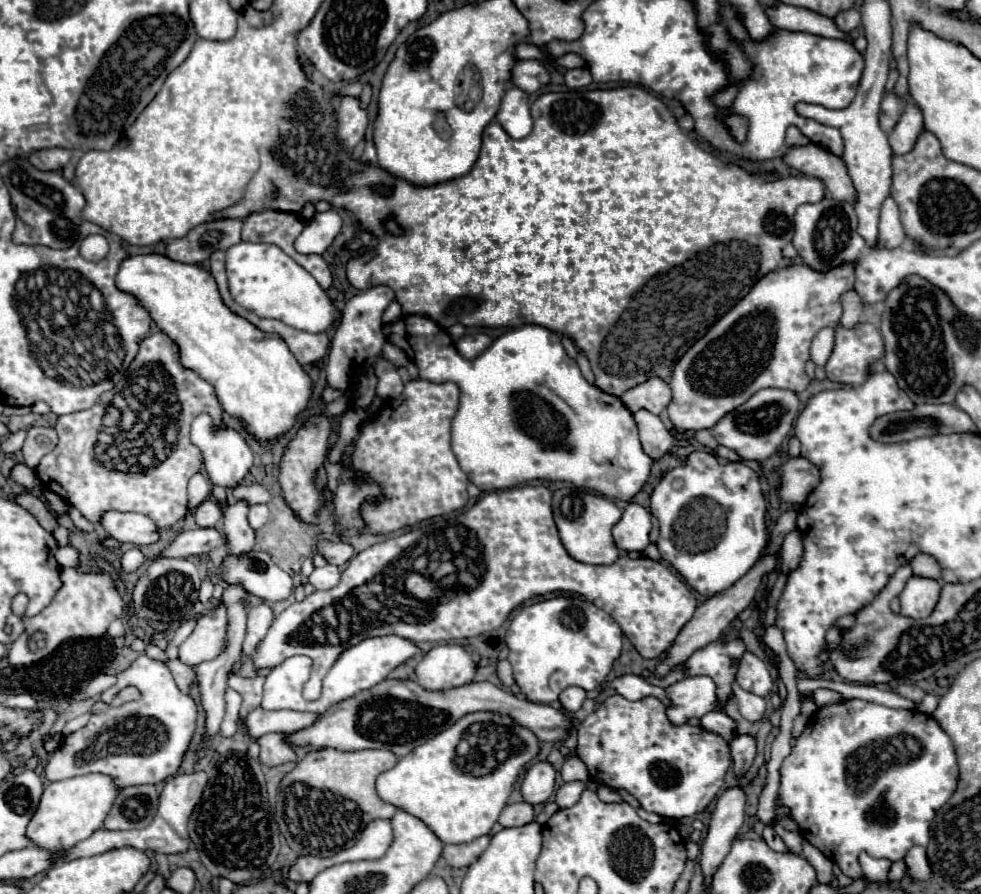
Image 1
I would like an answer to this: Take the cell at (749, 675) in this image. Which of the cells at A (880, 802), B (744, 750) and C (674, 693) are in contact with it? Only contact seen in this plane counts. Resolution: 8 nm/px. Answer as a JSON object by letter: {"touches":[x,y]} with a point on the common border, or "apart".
{"A":"apart","B":"apart","C":"apart"}

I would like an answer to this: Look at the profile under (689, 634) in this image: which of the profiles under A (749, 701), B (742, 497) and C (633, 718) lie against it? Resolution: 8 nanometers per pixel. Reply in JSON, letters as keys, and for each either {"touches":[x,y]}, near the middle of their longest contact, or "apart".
{"A":"apart","B":{"touches":[743,575]},"C":"apart"}

